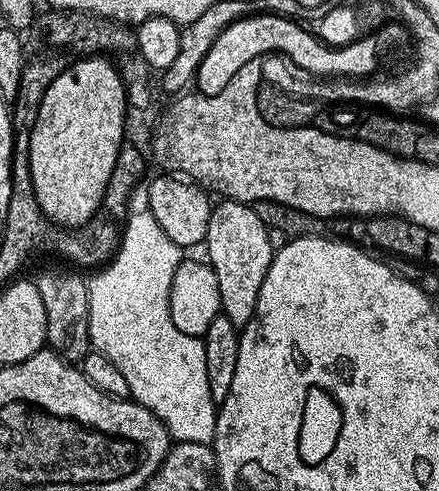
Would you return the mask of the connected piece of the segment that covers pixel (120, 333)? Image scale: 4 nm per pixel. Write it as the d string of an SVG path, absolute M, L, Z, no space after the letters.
M141 208L138 214L135 212L128 215L127 221L124 223L123 233L121 235L121 245L117 248L117 255L113 261L108 263L104 268L98 269L94 278L88 279L89 283L89 344L96 353L107 356L107 360L111 360L111 364L115 364L115 368L119 368L119 372L123 372L123 377L127 379L127 388L129 389L129 398L147 408L158 417L158 420L165 425L166 432L169 433L170 439L179 442L190 442L191 444L210 444L215 436L215 424L217 423L218 403L213 401L211 396L211 384L207 380L207 352L205 351L204 341L195 335L188 335L179 332L175 328L175 323L171 318L171 308L169 301L171 300L172 280L175 279L176 269L179 268L183 261L183 250L175 244L175 240L171 240L171 236L167 236L167 232L163 232L163 228L159 228L159 224L155 220L155 216L149 213L148 209Z

